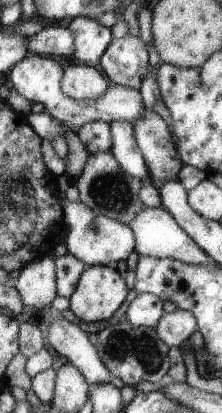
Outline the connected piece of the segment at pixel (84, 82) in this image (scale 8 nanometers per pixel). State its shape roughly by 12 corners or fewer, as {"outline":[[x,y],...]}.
{"outline":[[96,65],[63,67],[63,93],[101,99],[110,84]]}

